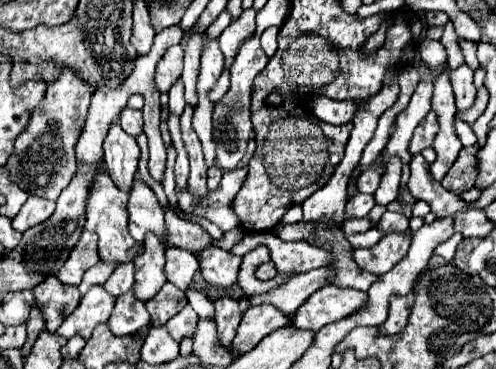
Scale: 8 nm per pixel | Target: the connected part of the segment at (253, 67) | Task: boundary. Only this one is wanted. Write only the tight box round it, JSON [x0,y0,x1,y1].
[212,36,268,170]

